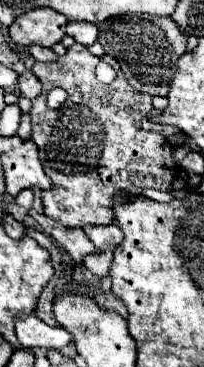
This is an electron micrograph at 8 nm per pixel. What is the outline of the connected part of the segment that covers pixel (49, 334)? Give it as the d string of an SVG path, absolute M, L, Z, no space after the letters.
M36 314L18 316L16 318L16 334L24 348L44 346L44 348L60 350L72 342L72 336L64 328L60 328L60 326L52 328L46 322L42 322Z

